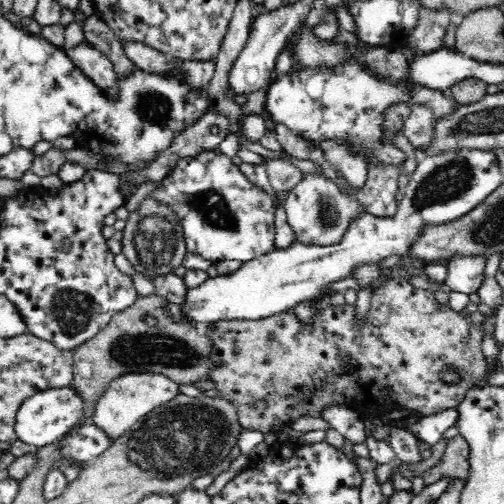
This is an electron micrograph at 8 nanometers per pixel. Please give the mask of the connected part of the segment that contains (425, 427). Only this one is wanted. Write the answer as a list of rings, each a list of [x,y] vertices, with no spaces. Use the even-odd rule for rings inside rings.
[[[447,408],[438,414],[423,416],[422,421],[409,427],[407,432],[412,433],[418,440],[435,445],[449,428],[459,425],[458,418],[460,418],[458,409]]]

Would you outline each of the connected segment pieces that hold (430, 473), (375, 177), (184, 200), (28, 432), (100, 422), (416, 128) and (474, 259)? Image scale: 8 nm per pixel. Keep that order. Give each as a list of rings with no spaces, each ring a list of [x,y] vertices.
[[[458,435],[450,439],[440,462],[422,474],[424,485],[428,486],[442,478],[467,479],[470,471],[470,445]]]
[[[333,138],[335,144],[345,146],[347,152],[353,156],[361,156],[367,166],[367,179],[356,190],[356,197],[362,201],[366,213],[377,217],[389,217],[397,211],[398,200],[396,193],[400,192],[401,184],[405,178],[406,164],[386,163],[380,155],[374,153],[370,145],[356,145],[352,141],[342,138]]]
[[[217,148],[202,152],[196,158],[184,158],[176,170],[172,170],[148,195],[172,205],[182,220],[188,251],[200,254],[206,260],[240,260],[245,263],[276,250],[276,207],[272,196],[248,181],[239,166],[232,163],[231,157],[222,154]]]
[[[68,386],[44,390],[26,398],[20,405],[14,424],[15,434],[32,449],[43,447],[62,440],[82,415],[83,402]]]
[[[128,373],[115,378],[109,383],[106,392],[96,404],[96,412],[92,416],[93,424],[100,426],[115,440],[125,434],[131,427],[167,402],[180,394],[180,383],[168,378],[165,374]]]
[[[412,104],[412,112],[404,121],[403,132],[414,149],[424,150],[436,140],[433,112],[421,104]]]
[[[454,256],[446,267],[444,282],[454,292],[468,294],[475,299],[475,292],[484,280],[485,260],[483,256]]]

